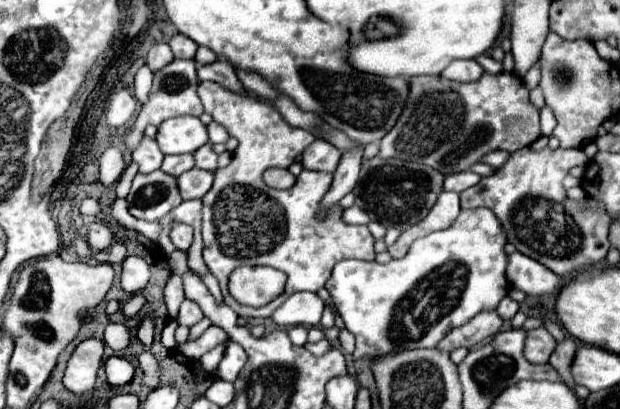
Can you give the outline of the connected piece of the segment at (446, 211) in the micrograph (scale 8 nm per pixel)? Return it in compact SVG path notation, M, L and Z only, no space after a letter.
M441 193L435 207L429 211L429 215L423 221L419 221L417 225L403 231L401 237L393 243L391 257L393 259L405 257L405 253L409 251L409 247L415 239L425 237L439 229L447 229L449 225L453 225L457 215L459 215L459 193Z

